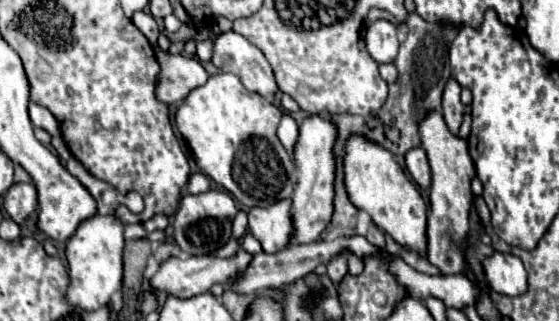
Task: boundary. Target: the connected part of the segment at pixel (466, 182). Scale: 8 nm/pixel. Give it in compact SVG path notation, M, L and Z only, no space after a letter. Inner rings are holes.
M432 110L418 124L418 134L422 140L422 148L428 154L432 168L432 184L430 184L430 214L426 228L426 258L430 264L438 266L442 274L460 274L466 270L464 250L468 244L468 212L472 208L472 190L470 178L476 176L474 162L468 154L468 142L450 134L442 112Z

